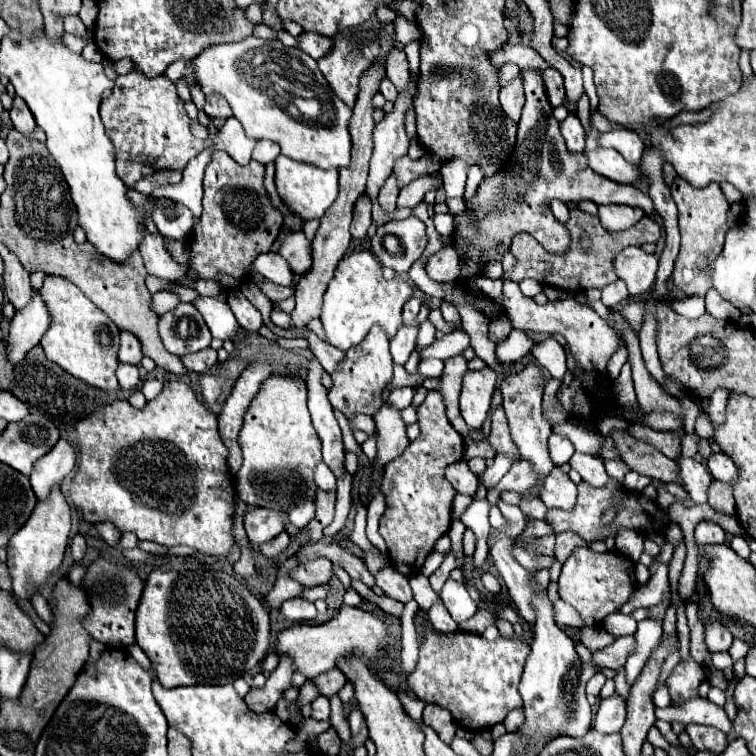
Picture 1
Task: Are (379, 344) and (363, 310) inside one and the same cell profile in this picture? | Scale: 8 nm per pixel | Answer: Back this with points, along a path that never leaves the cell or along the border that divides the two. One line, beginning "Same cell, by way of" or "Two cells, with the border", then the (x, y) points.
Two cells, with the border (345, 353), (350, 348), (360, 344), (374, 326), (383, 328), (388, 338), (391, 339)

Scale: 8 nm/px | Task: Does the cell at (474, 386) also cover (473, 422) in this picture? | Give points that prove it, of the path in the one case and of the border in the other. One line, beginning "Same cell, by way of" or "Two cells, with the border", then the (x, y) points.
Same cell, by way of (474, 421)

